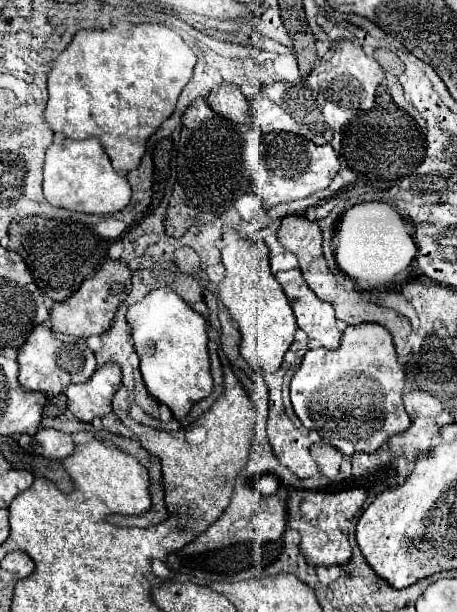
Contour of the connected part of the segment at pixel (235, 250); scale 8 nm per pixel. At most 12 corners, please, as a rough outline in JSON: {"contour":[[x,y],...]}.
{"contour":[[223,233],[219,297],[241,355],[275,373],[297,323],[263,243]]}

